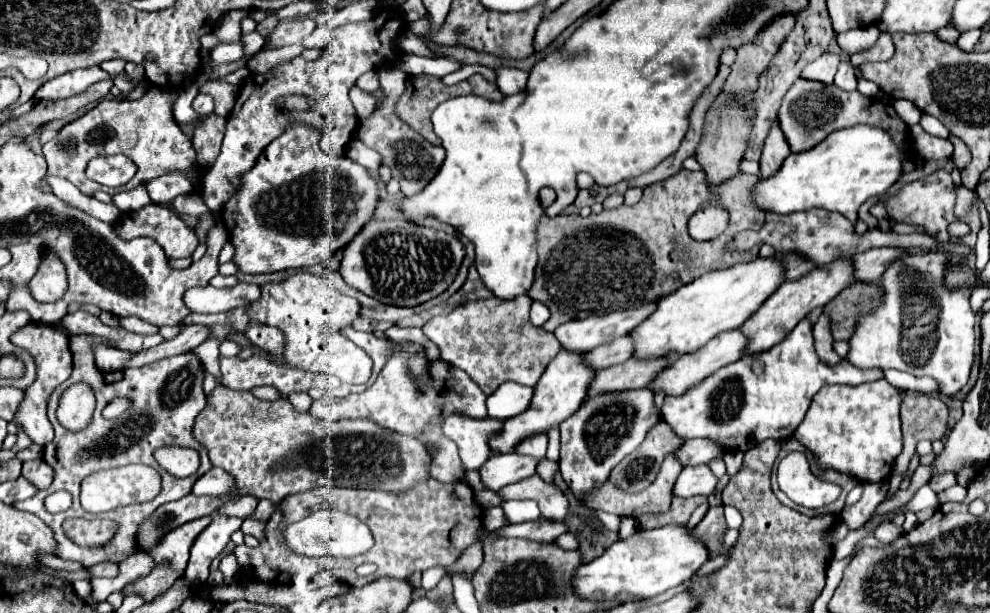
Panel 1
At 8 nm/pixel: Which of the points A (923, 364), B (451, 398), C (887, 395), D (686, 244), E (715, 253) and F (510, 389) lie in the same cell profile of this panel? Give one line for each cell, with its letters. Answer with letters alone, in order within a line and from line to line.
A
B
C
D E
F

